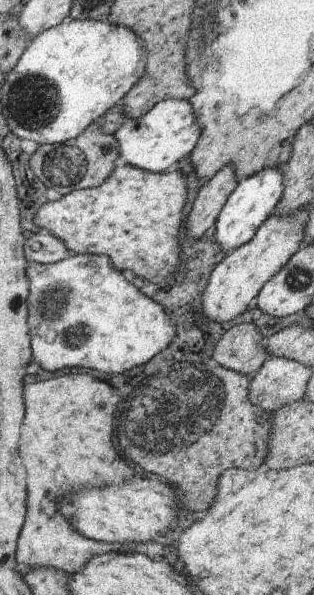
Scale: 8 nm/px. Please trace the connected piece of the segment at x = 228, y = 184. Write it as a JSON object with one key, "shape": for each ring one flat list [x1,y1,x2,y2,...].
{"shape":[[232,164,221,167,206,181,196,197,192,211,186,217,184,237,200,240,204,234,211,233,224,204,237,185,238,179]]}

